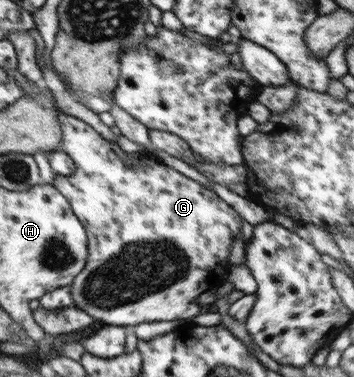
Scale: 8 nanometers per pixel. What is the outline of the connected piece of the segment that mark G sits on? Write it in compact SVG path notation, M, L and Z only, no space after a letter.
M60 110L57 114L59 124L62 129L62 142L60 150L64 151L74 161L75 171L71 175L54 175L54 188L64 195L66 201L70 204L73 213L84 226L86 237L88 240L88 257L84 269L78 274L71 284L72 300L74 306L80 310L85 310L94 320L100 320L104 325L122 326L124 328L134 328L142 322L170 322L170 320L192 319L202 312L202 307L196 303L196 298L202 292L217 289L222 286L225 276L230 267L229 256L232 240L242 234L242 224L244 219L240 214L236 213L224 200L221 200L213 190L200 185L198 181L194 181L174 168L165 165L153 155L145 152L128 153L122 151L116 142L105 140L96 130L84 121L68 115Z

